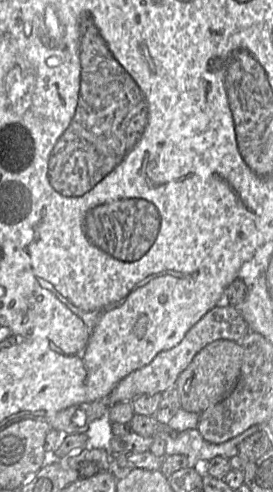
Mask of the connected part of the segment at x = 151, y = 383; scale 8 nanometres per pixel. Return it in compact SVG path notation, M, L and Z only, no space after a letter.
M226 305L212 308L185 334L178 345L158 353L149 364L124 377L107 397L109 406L118 402L131 402L137 396L162 393L175 387L180 373L189 366L196 354L205 346L220 339L240 342L249 332L248 324L234 306Z

